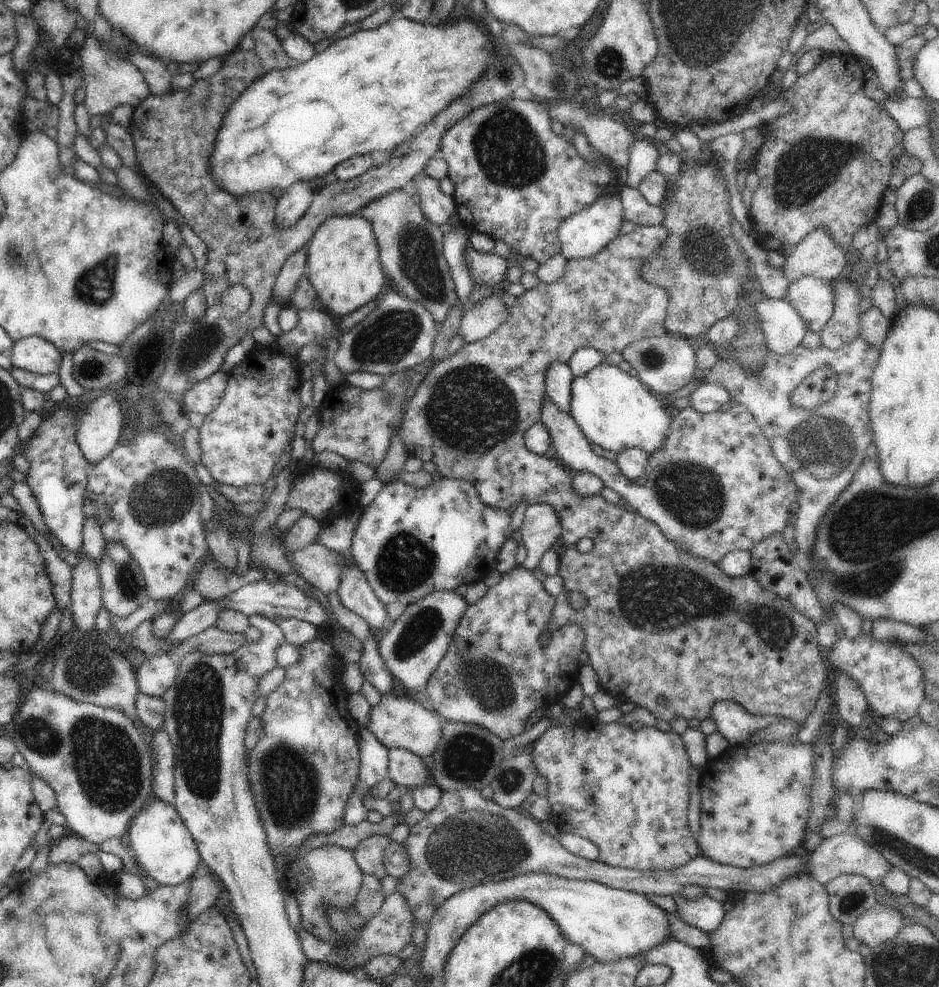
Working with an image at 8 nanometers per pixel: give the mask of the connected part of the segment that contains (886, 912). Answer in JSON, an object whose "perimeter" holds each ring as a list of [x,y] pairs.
{"perimeter":[[[879,903],[857,918],[853,925],[853,936],[870,947],[892,940],[905,924],[903,916],[896,910]]]}

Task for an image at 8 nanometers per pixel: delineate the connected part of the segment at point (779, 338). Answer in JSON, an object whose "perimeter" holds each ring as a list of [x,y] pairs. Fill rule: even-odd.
{"perimeter":[[[782,299],[756,300],[756,314],[762,321],[762,331],[768,348],[785,355],[801,344],[807,326],[796,309]]]}

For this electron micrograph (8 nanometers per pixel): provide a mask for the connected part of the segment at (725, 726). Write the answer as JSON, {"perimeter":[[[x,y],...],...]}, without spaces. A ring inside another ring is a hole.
{"perimeter":[[[732,701],[713,702],[708,717],[716,723],[716,731],[718,731],[722,737],[726,738],[732,747],[734,745],[746,743],[746,739],[750,736],[750,734],[759,728],[768,726],[775,719],[773,715],[764,715],[758,718],[758,715],[749,713],[743,706]]]}

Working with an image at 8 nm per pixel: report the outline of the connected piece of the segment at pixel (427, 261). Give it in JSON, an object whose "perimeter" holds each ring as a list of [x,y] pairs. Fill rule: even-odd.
{"perimeter":[[[407,187],[380,195],[360,207],[357,214],[371,222],[386,276],[394,280],[394,284],[400,287],[406,297],[420,302],[434,315],[436,321],[442,322],[454,303],[461,305],[442,248],[448,228],[431,223]]]}

